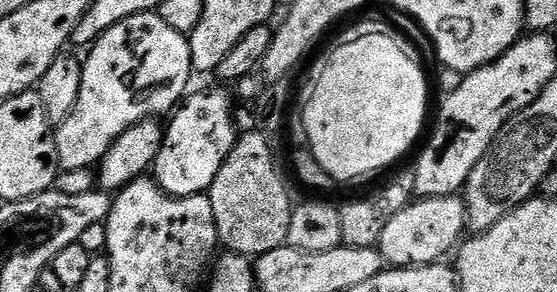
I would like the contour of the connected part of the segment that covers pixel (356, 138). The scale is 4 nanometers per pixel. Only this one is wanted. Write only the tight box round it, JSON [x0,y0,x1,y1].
[303,24,427,182]

